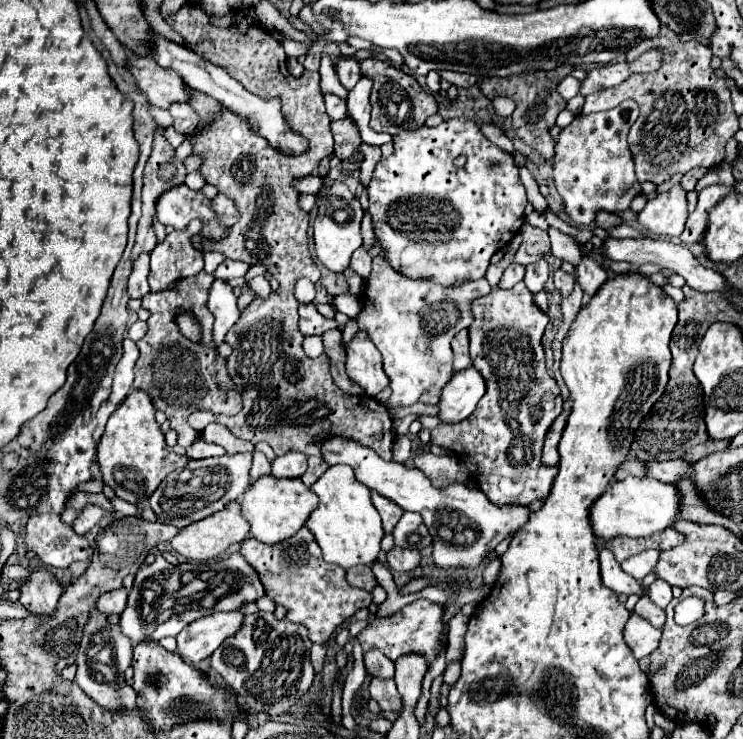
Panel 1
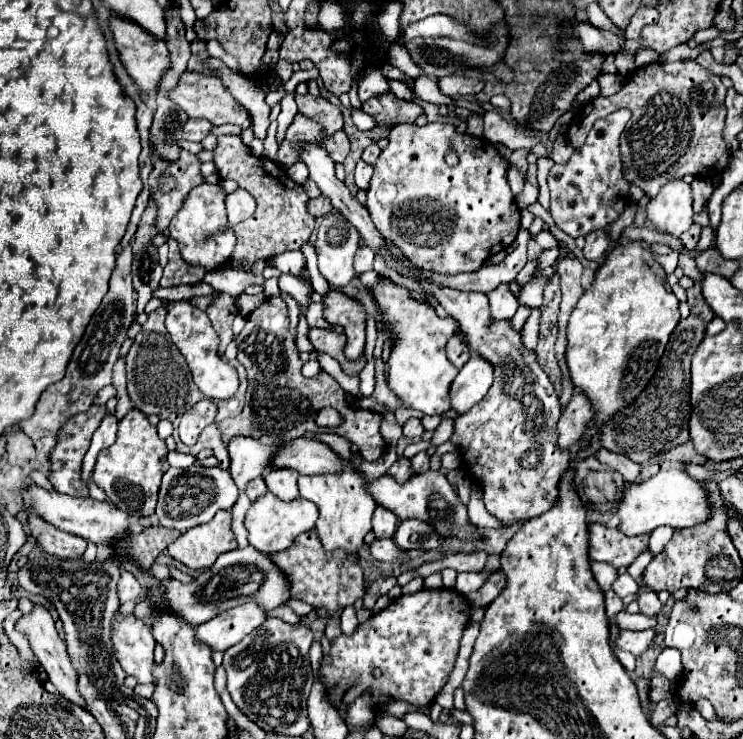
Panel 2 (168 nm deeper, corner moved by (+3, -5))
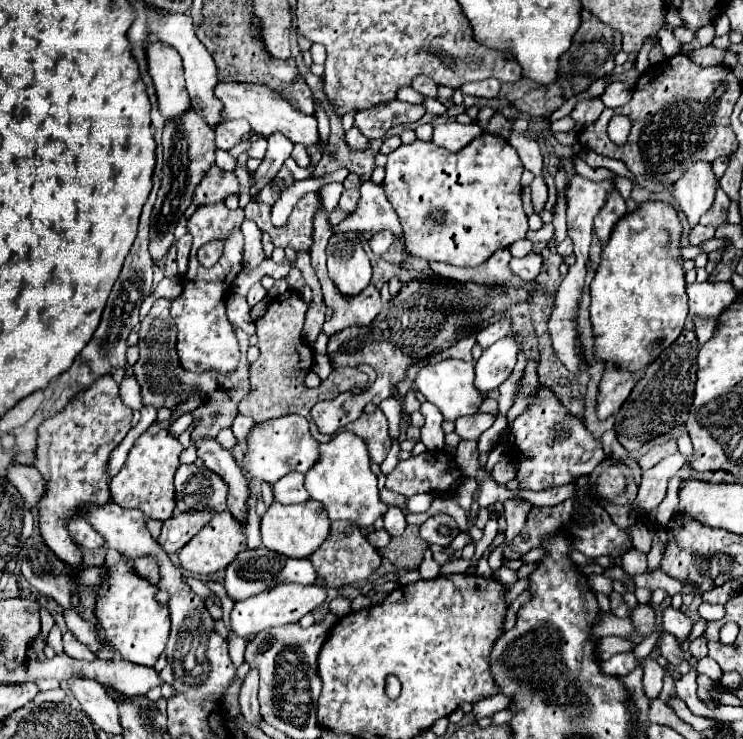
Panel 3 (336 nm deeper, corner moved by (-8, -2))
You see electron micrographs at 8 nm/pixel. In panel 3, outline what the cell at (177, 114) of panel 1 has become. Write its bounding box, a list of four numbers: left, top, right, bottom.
[215,119,251,151]

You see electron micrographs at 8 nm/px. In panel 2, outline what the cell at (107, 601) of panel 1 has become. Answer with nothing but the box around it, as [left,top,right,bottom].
[118,572,142,602]

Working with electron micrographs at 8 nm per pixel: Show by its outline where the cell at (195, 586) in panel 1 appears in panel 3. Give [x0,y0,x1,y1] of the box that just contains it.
[225,547,317,601]

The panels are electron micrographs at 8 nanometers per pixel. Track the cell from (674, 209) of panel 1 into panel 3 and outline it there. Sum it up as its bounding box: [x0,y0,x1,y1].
[671,163,717,227]

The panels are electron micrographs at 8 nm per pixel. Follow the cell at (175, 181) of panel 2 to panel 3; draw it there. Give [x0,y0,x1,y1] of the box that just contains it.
[191,163,239,207]

